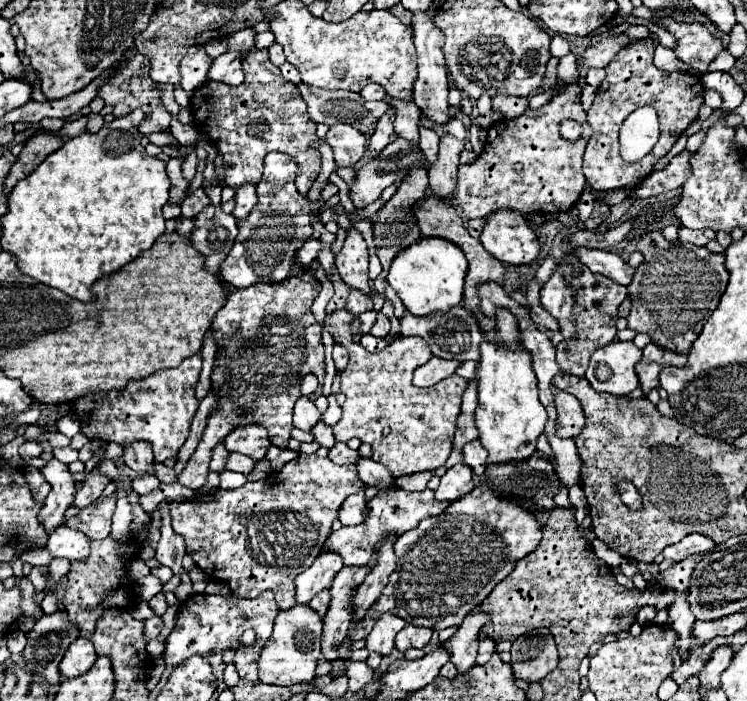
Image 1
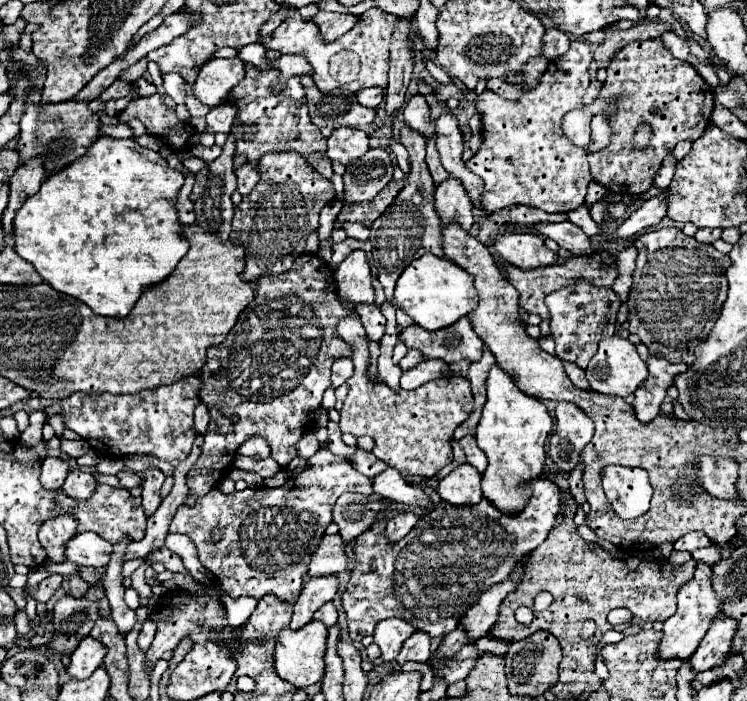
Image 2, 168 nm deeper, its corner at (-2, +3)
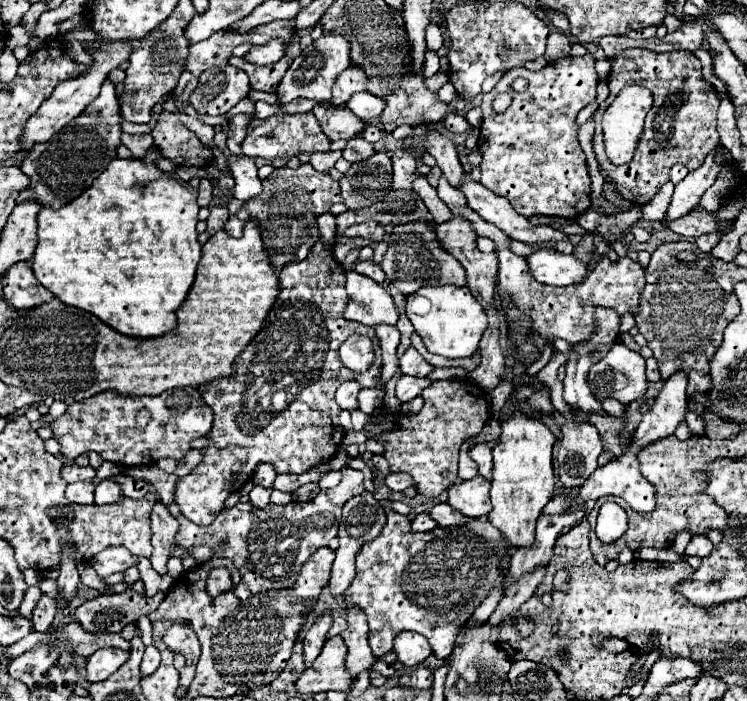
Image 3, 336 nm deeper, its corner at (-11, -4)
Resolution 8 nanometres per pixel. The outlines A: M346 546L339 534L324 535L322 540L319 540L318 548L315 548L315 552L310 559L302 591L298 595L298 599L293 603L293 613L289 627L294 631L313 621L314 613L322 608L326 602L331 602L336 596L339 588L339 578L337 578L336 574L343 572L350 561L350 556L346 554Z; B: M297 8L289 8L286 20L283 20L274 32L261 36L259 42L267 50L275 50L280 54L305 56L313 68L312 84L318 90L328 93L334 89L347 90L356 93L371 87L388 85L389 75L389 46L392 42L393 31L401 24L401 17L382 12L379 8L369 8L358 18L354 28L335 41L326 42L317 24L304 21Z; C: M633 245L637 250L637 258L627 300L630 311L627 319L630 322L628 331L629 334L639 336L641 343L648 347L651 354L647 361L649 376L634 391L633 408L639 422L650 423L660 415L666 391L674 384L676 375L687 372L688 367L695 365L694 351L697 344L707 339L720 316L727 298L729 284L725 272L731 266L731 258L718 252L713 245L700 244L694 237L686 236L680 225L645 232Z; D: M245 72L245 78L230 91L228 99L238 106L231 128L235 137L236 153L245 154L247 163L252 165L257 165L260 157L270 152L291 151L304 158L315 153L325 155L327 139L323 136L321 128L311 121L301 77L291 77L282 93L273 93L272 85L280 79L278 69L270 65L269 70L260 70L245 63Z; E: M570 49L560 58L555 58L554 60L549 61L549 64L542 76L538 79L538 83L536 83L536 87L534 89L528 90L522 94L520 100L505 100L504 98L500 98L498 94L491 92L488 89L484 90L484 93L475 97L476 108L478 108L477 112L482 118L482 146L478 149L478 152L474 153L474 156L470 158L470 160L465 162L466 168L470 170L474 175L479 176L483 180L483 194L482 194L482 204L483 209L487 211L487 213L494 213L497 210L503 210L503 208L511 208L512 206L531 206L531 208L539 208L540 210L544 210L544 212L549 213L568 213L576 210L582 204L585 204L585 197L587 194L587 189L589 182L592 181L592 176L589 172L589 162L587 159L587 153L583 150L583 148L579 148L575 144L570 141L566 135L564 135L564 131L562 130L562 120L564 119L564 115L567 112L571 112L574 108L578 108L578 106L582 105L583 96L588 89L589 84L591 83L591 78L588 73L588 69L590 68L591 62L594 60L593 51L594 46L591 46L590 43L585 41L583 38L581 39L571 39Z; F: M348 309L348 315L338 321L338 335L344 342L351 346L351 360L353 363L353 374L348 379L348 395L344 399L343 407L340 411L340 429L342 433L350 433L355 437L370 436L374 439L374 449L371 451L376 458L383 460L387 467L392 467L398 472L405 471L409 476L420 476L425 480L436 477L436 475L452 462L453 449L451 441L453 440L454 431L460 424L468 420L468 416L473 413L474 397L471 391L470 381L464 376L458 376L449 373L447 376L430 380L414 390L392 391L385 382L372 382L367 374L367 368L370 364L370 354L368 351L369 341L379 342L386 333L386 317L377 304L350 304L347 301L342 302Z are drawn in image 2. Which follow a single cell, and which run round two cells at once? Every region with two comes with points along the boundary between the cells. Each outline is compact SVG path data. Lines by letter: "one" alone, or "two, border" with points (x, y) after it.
A: two, border (335, 575), (309, 576), (306, 578)
B: one
C: two, border (650, 355), (660, 356), (671, 362), (684, 362), (688, 366)
D: one
E: one
F: two, border (355, 307), (354, 310), (369, 340)

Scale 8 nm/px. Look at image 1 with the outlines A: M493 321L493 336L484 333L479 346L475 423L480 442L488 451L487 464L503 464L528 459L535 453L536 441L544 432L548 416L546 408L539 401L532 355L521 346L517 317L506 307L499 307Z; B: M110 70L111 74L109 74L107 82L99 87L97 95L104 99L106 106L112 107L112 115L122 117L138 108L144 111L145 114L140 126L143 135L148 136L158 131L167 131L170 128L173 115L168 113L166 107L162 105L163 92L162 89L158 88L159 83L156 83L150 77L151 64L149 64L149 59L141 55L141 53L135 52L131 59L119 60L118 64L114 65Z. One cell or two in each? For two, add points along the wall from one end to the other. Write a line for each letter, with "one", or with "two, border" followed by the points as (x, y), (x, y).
A: one
B: one

